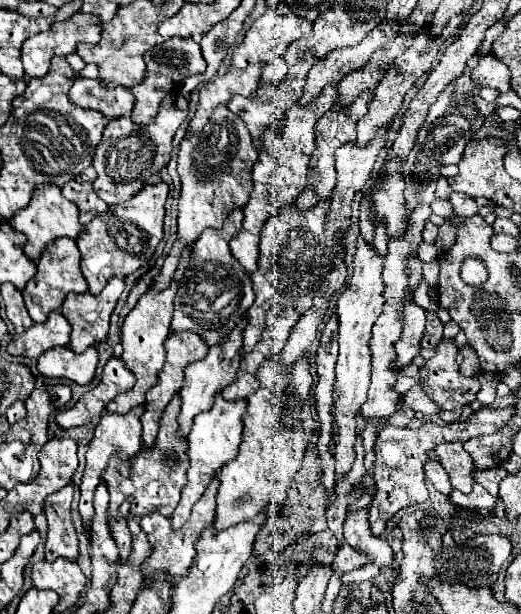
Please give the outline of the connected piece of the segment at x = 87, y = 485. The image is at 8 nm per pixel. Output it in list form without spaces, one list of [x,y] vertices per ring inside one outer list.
[[[138,405],[138,407],[132,407],[128,413],[120,415],[120,413],[110,413],[106,411],[100,419],[100,423],[96,425],[96,433],[94,433],[94,439],[90,441],[90,447],[86,451],[86,469],[84,469],[84,477],[82,477],[82,485],[80,485],[80,491],[82,491],[82,497],[80,497],[80,505],[78,505],[78,511],[82,515],[82,523],[84,527],[88,529],[90,527],[90,519],[94,517],[94,509],[92,509],[92,499],[94,499],[94,491],[96,491],[96,485],[100,483],[100,475],[102,471],[106,469],[108,465],[108,459],[112,453],[118,453],[122,459],[128,459],[132,453],[136,453],[140,447],[142,447],[142,423],[140,423],[140,415],[144,413],[144,405]]]

